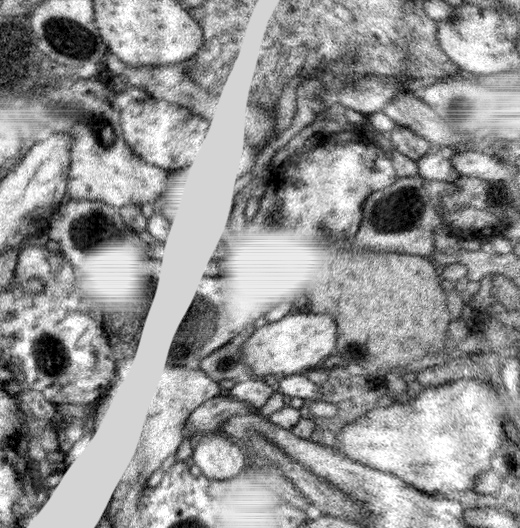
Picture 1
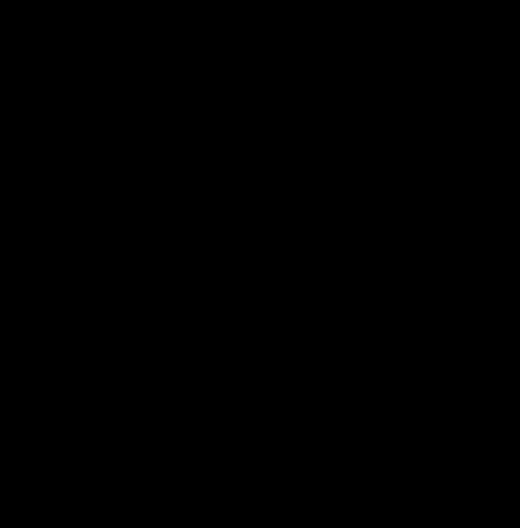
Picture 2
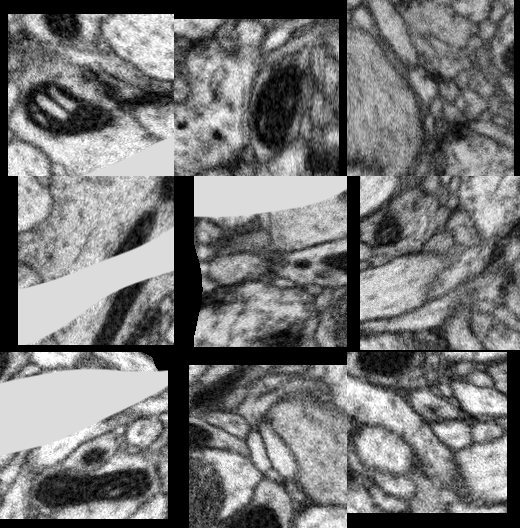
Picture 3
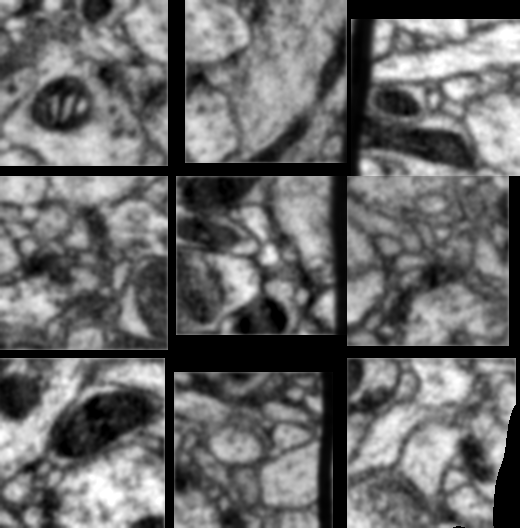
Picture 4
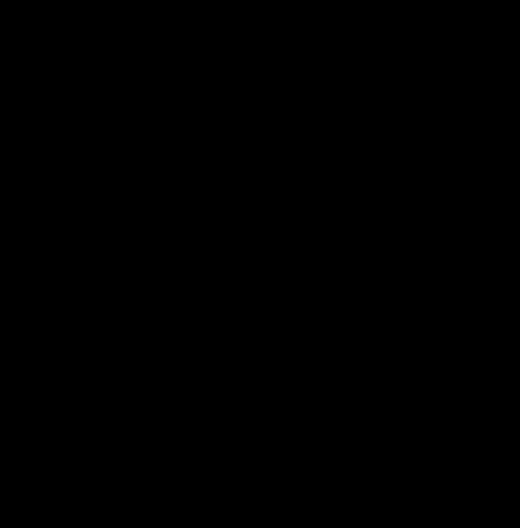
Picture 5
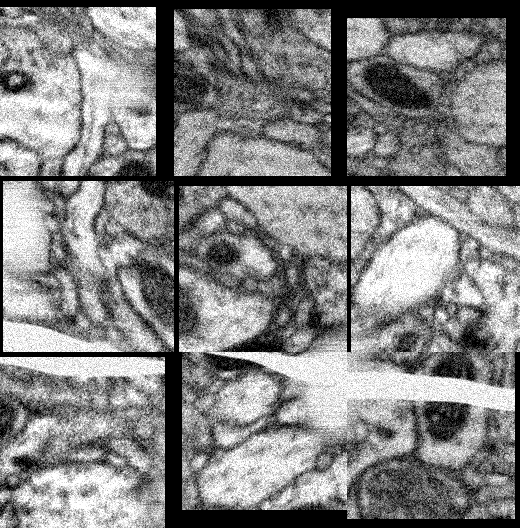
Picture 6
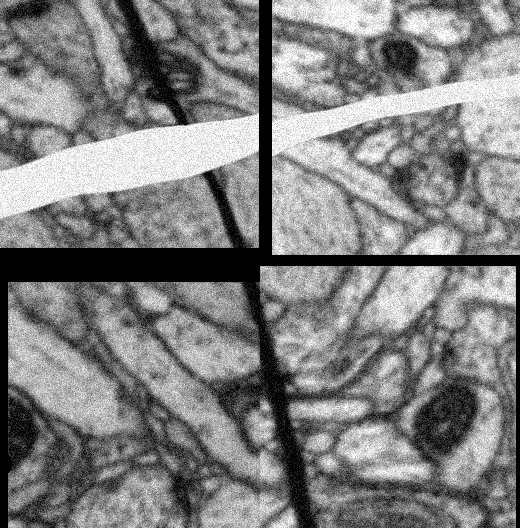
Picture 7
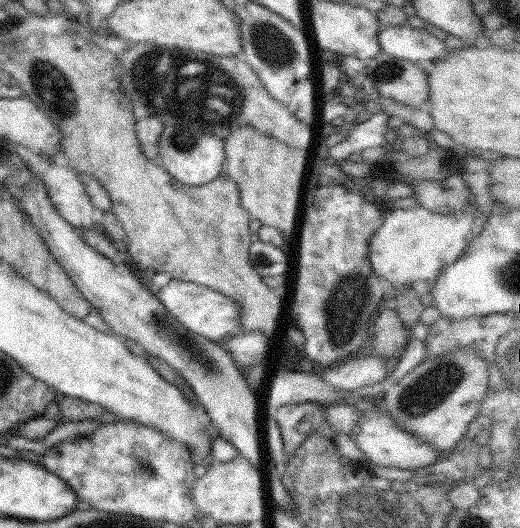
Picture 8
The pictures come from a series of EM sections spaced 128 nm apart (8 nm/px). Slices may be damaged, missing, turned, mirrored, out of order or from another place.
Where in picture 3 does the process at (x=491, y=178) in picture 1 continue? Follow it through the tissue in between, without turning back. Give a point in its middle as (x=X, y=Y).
(x=477, y=7)

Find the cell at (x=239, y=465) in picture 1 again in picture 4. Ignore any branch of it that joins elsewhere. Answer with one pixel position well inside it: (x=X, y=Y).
(x=232, y=445)

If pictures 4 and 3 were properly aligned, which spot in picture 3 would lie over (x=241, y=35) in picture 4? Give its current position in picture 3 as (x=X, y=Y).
(x=38, y=205)

